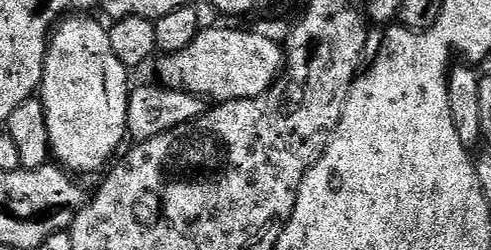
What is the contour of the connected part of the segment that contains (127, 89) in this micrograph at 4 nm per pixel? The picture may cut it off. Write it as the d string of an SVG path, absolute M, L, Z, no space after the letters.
M67 16L61 24L56 25L45 56L43 82L37 91L38 97L43 99L45 124L49 124L51 158L75 176L97 173L114 156L123 138L128 137L127 113L133 89L133 82L127 79L127 66L113 56L107 35L108 27L87 17L91 16Z

